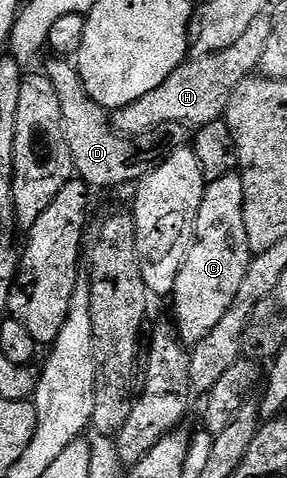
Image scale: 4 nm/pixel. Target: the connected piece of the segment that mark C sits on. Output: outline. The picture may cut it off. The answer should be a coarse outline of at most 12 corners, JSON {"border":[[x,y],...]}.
{"border":[[237,173],[208,184],[171,296],[181,342],[231,309],[251,245]]}

